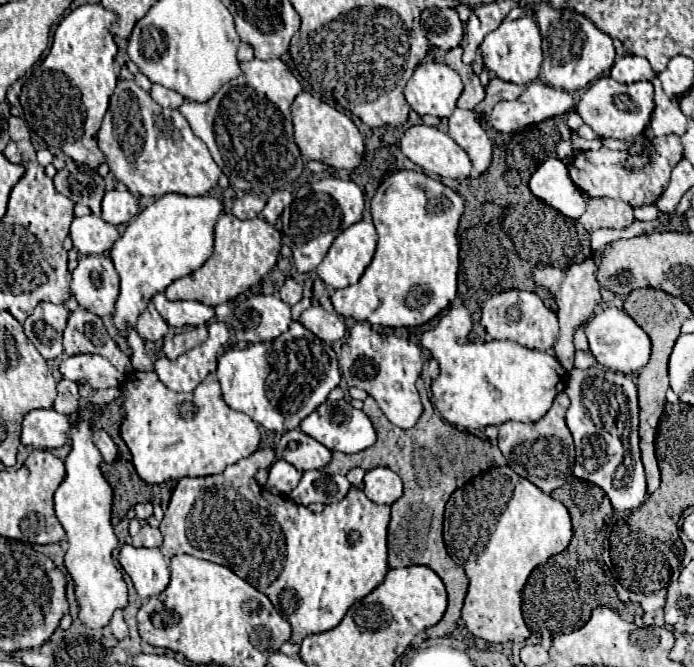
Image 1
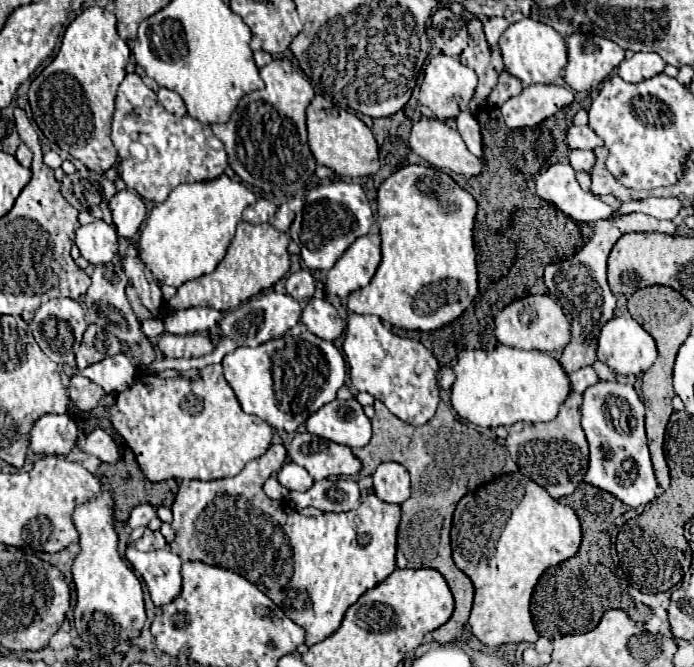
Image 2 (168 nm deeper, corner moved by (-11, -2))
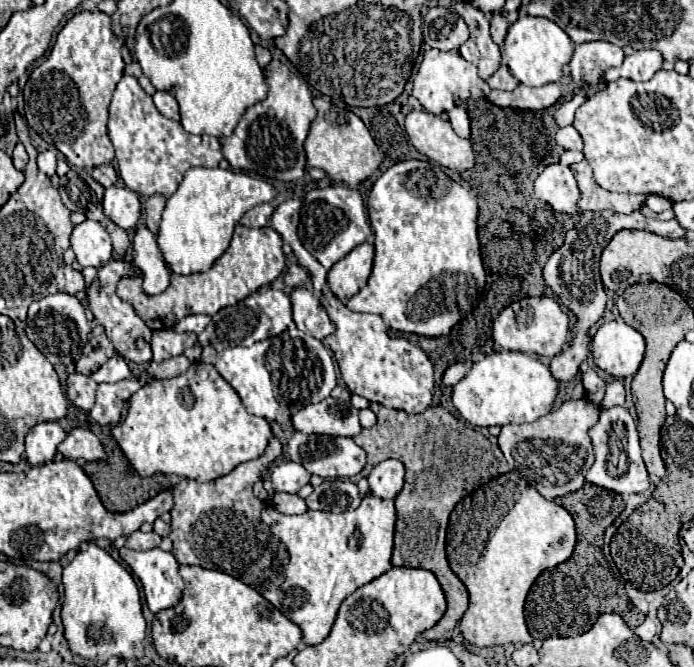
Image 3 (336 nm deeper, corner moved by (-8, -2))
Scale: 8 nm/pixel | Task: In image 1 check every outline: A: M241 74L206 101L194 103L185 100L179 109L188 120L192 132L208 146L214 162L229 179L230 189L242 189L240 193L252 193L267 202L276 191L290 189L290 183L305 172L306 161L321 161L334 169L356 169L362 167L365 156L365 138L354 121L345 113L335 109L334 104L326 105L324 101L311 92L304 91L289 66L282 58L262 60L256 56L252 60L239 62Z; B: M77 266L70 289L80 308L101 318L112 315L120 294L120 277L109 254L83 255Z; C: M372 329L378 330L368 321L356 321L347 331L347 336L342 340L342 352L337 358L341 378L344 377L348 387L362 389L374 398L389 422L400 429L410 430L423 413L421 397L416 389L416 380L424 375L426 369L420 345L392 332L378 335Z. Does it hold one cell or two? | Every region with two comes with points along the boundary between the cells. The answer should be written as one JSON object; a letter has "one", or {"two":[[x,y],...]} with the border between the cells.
{"A":{"two":[[303,90],[291,102],[290,117],[293,129],[292,136],[301,157],[305,161]]},"B":"one","C":"one"}

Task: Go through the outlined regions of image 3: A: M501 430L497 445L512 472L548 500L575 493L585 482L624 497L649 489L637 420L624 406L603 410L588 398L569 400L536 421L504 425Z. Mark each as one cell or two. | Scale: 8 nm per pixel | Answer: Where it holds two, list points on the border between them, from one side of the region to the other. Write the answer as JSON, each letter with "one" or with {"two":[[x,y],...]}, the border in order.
{"A":{"two":[[602,409],[588,432],[594,460],[585,472],[585,481]]}}

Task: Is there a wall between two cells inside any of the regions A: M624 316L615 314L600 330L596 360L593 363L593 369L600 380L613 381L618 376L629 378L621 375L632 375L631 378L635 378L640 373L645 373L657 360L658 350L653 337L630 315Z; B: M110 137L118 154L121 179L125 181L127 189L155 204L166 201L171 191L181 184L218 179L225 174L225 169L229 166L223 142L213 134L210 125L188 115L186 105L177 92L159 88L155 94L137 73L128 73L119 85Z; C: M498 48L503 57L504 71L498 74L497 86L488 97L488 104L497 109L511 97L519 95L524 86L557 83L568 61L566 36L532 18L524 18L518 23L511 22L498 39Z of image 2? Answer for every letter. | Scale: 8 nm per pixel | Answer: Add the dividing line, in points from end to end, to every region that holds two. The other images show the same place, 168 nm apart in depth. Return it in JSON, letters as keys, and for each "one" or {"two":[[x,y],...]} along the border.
{"A":{"two":[[596,359],[600,359],[617,376]]},"B":{"two":[[156,94],[158,101],[169,111],[178,115],[186,114]]},"C":{"two":[[504,71],[510,72],[523,86]]}}

